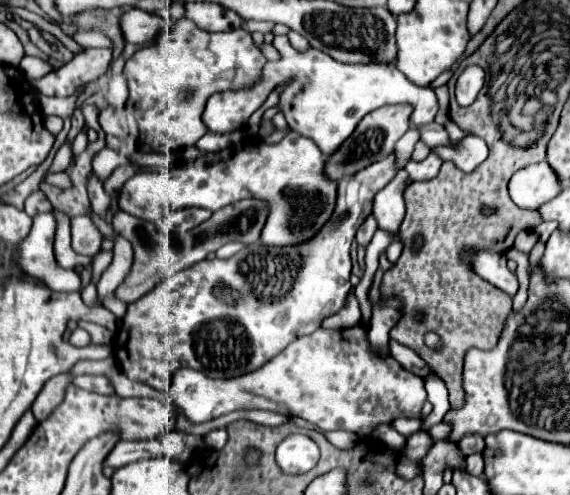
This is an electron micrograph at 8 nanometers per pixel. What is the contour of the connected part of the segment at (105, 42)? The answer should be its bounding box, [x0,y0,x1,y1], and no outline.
[72,30,113,48]

